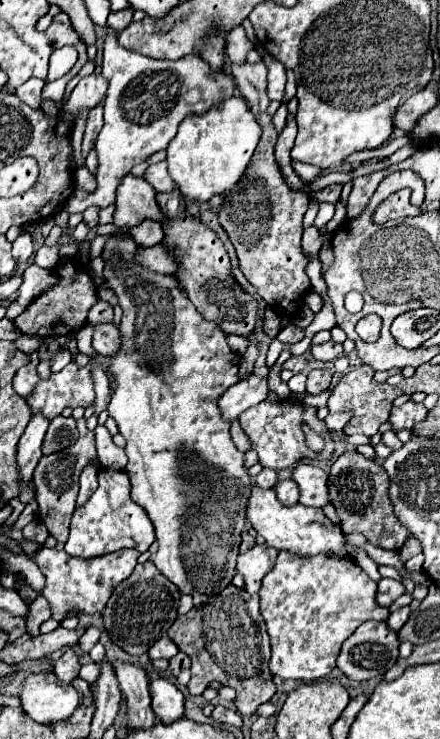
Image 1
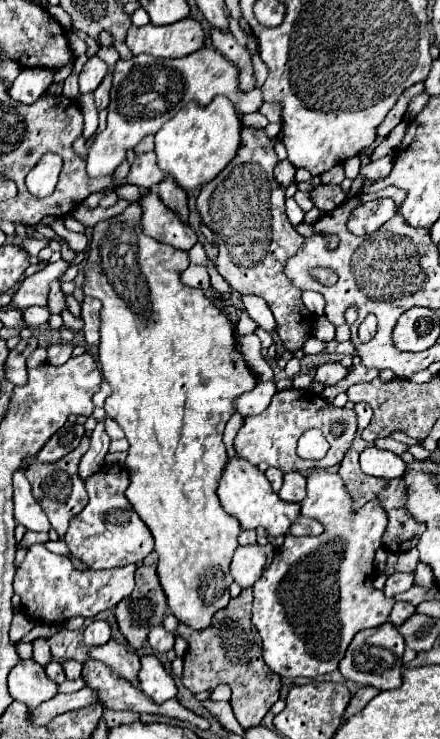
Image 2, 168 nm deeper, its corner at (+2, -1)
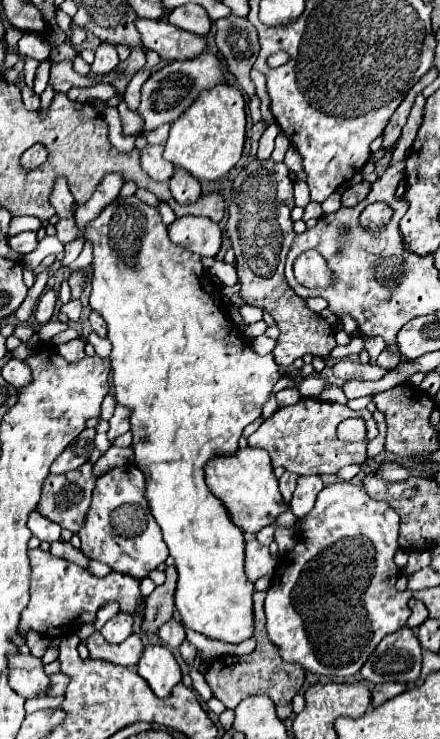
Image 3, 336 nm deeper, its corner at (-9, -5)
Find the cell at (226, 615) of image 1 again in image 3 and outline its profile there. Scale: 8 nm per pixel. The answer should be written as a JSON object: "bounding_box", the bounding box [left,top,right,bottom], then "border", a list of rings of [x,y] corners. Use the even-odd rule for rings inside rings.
{"bounding_box":[204,592,306,720],"border":[[[266,592],[254,594],[254,628],[256,628],[256,640],[258,640],[256,650],[250,656],[238,658],[238,664],[212,664],[212,668],[204,674],[204,678],[206,678],[208,686],[212,688],[214,696],[218,700],[222,700],[226,704],[226,708],[236,708],[236,704],[240,704],[248,696],[264,694],[274,700],[278,718],[286,720],[292,714],[292,698],[302,688],[306,672],[298,664],[288,664],[288,662],[280,660],[278,648],[268,640],[268,634],[264,628],[264,620],[266,620],[264,598],[266,598]],[[214,666],[218,666],[218,668],[214,668]]]}

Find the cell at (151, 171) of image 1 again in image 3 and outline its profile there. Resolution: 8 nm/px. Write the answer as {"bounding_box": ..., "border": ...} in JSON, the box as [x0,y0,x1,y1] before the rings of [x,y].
{"bounding_box":[140,144,174,182],"border":[[[148,144],[144,150],[140,150],[142,170],[152,180],[158,180],[158,182],[166,182],[174,174],[174,164],[168,164],[168,160],[162,158],[162,150],[164,150],[162,144],[156,144],[156,146]]]}

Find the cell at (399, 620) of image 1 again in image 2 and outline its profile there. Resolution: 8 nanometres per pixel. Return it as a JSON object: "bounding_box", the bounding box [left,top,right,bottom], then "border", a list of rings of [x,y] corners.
{"bounding_box":[389,602,415,626],"border":[[[395,602],[395,606],[393,606],[393,610],[391,610],[391,616],[389,616],[389,620],[393,622],[393,626],[401,626],[411,614],[415,612],[415,606],[411,606],[409,602]]]}

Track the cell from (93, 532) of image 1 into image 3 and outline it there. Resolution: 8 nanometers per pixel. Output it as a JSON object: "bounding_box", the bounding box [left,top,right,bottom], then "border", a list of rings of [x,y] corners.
{"bounding_box":[78,464,168,578],"border":[[[124,464],[106,472],[96,480],[86,522],[78,532],[82,540],[80,550],[90,560],[104,562],[112,566],[114,572],[130,574],[134,578],[148,576],[148,572],[156,570],[168,558],[168,548],[162,540],[160,526],[148,508],[144,488],[144,474],[136,464]]]}

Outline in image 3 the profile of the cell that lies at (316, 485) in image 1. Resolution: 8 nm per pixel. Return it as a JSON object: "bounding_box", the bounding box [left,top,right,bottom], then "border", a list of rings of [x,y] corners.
{"bounding_box":[266,482,412,676],"border":[[[350,482],[330,484],[318,494],[312,512],[302,518],[294,550],[280,558],[266,596],[266,630],[270,640],[280,648],[282,660],[296,662],[306,672],[320,676],[354,676],[386,634],[406,626],[412,592],[398,592],[394,588],[400,576],[400,568],[394,564],[398,524],[400,516],[390,504],[372,500],[362,488]]]}

